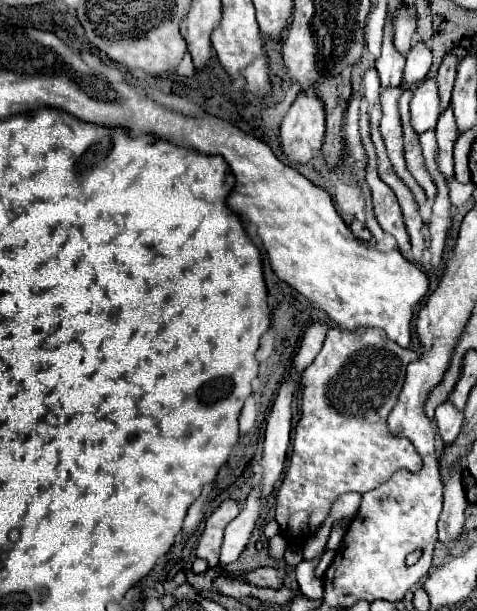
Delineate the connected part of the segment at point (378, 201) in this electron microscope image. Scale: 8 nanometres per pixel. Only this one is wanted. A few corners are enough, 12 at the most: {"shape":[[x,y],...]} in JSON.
{"shape":[[366,113],[360,139],[368,155],[366,183],[380,227],[396,239],[402,253],[410,237],[394,191],[376,173],[376,153]]}

